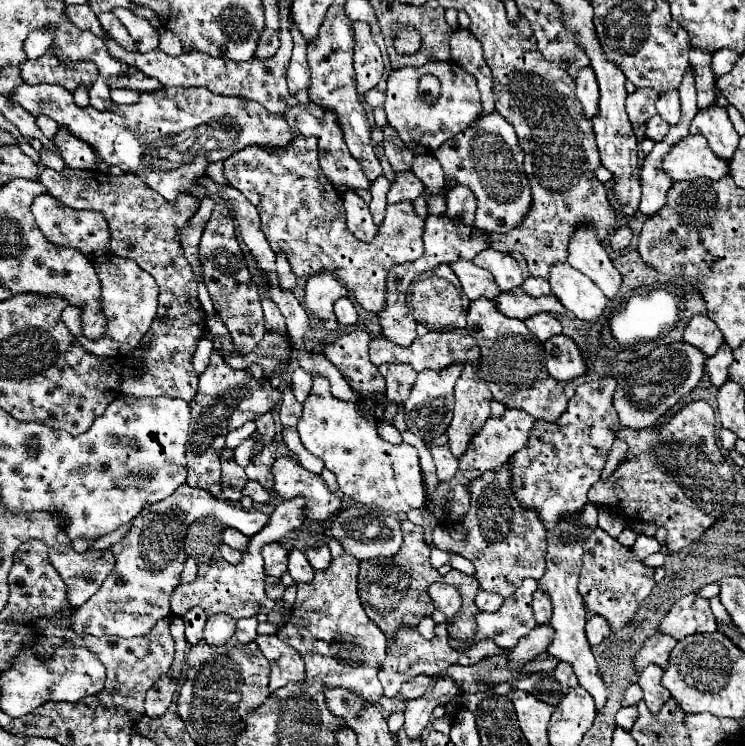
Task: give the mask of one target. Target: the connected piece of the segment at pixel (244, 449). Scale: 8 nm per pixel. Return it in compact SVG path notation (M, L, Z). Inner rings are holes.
M246 439L242 445L238 445L234 449L234 461L240 467L246 467L250 463L250 455L252 455L252 447L254 447L254 439Z

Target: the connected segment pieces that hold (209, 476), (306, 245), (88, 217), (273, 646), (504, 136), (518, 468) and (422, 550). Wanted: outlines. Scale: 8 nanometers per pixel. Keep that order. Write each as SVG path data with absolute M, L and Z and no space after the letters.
M212 351L210 365L200 375L198 393L194 401L190 401L192 409L192 423L188 433L188 485L204 489L214 497L220 495L221 463L220 455L225 447L225 437L228 431L242 427L246 421L256 421L264 413L270 413L280 399L280 391L270 385L268 377L256 381L248 371L234 371L218 351Z
M294 129L292 145L276 151L264 147L248 147L224 161L224 177L258 209L270 247L274 253L284 253L296 277L330 271L342 281L370 313L380 313L386 305L388 271L406 261L414 261L424 253L422 231L424 221L416 217L412 201L388 205L384 225L372 243L362 243L346 227L344 205L340 193L324 177L318 165L316 137L304 137Z
M50 195L36 197L34 203L32 203L32 213L34 213L36 223L42 229L43 235L51 243L78 249L90 260L110 253L110 249L108 249L108 245L110 245L110 231L108 231L108 223L106 223L102 213L94 213L90 209L74 211L74 209L64 207L62 203L54 201L54 197L50 197Z
M276 635L256 637L256 643L266 659L270 659L270 693L288 685L288 681L304 681L304 661L296 649L284 645Z
M500 113L478 117L464 133L448 139L432 155L440 161L446 177L454 177L458 183L464 183L474 191L478 199L478 229L508 233L520 225L520 221L524 221L528 207L532 205L530 185L522 167L524 151L520 149L516 131L500 117Z
M612 377L578 385L576 395L568 401L568 409L554 423L536 421L532 435L528 435L528 445L508 459L514 497L524 509L538 513L546 531L554 529L560 519L578 515L588 503L588 489L600 479L618 429L612 405L616 386Z
M404 523L404 545L394 557L368 559L360 563L358 575L358 597L370 621L376 623L387 640L394 639L401 625L416 627L422 617L432 615L432 601L428 597L428 585L442 581L444 577L430 565L430 547L422 539L422 529L414 523Z

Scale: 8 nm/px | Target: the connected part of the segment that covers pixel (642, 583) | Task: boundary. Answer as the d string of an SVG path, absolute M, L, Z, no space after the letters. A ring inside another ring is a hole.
M600 527L592 533L590 541L584 543L584 565L580 571L578 591L584 599L586 611L602 615L610 623L612 631L622 629L634 619L636 609L650 595L654 585L654 569L644 567L632 549L622 547Z

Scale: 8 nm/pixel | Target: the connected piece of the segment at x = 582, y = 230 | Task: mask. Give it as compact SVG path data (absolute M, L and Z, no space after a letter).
M580 223L576 233L572 233L572 241L568 243L568 259L574 269L590 277L602 293L612 299L620 289L620 273L614 269L602 241L596 237L596 229L588 223Z

